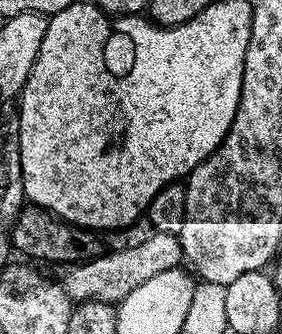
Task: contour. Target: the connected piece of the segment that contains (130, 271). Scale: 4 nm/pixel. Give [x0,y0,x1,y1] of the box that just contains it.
[58,232,184,304]

